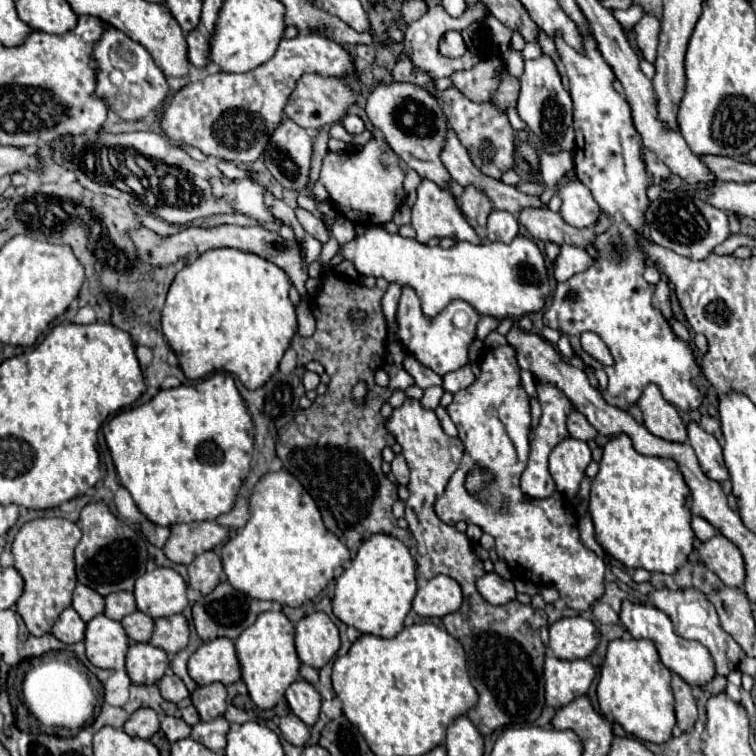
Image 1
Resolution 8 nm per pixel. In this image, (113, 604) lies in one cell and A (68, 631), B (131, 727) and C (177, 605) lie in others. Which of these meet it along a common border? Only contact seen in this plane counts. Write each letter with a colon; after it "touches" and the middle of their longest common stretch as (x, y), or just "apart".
A: apart
B: apart
C: touches (134, 600)

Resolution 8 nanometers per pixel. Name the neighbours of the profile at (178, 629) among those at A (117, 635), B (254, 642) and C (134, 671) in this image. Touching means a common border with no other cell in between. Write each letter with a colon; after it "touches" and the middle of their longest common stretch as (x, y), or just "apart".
A: apart
B: apart
C: touches (160, 648)

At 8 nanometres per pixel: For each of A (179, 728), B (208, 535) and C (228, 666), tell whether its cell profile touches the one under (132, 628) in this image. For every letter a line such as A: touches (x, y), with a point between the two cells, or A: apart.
A: apart
B: apart
C: apart

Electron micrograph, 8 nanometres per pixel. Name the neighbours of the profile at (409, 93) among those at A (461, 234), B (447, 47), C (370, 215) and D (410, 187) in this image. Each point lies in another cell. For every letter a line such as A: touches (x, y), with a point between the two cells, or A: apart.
A: touches (435, 183)
B: apart
C: touches (393, 150)
D: touches (415, 171)

